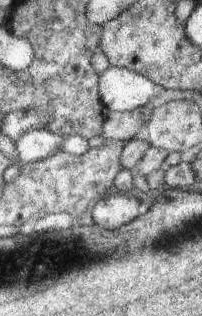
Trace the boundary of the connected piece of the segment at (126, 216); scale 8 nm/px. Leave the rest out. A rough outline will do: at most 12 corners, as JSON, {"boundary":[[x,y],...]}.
{"boundary":[[123,193],[94,203],[89,215],[116,230],[140,216],[141,200]]}

